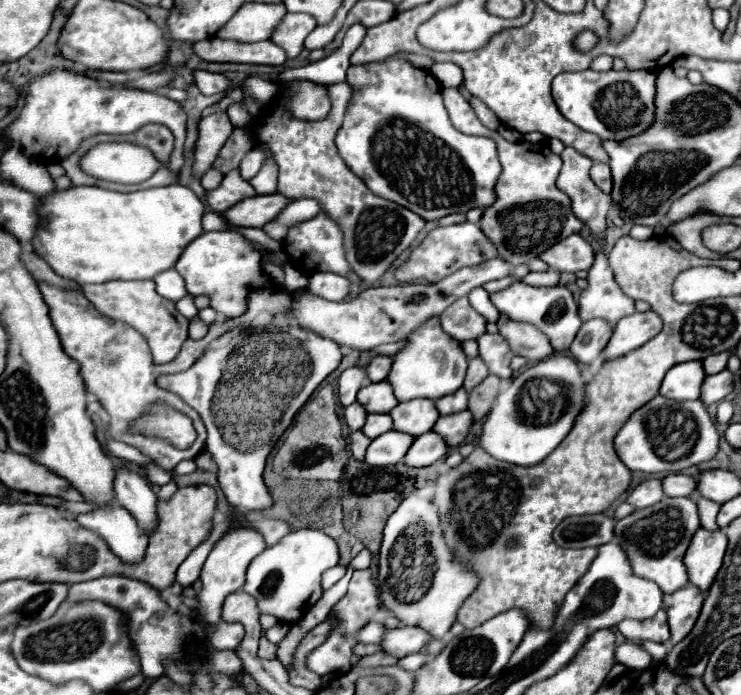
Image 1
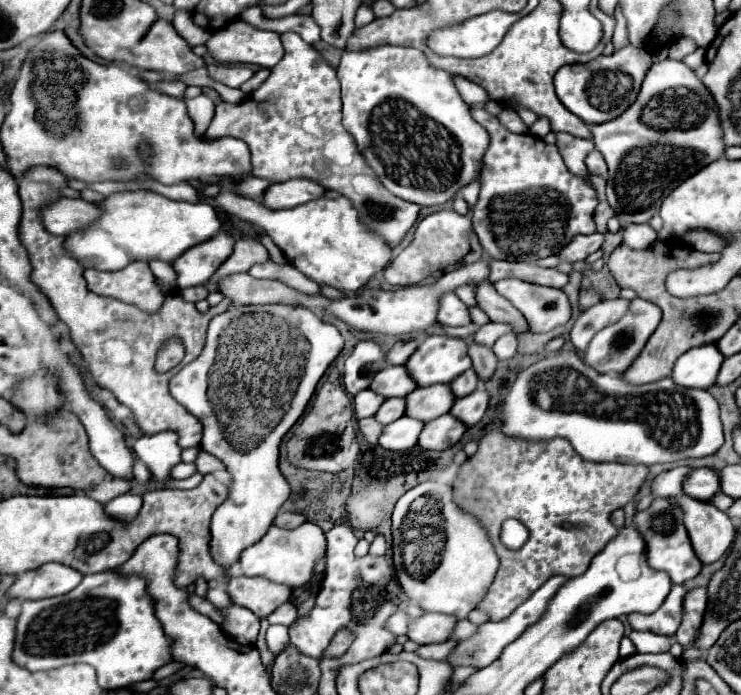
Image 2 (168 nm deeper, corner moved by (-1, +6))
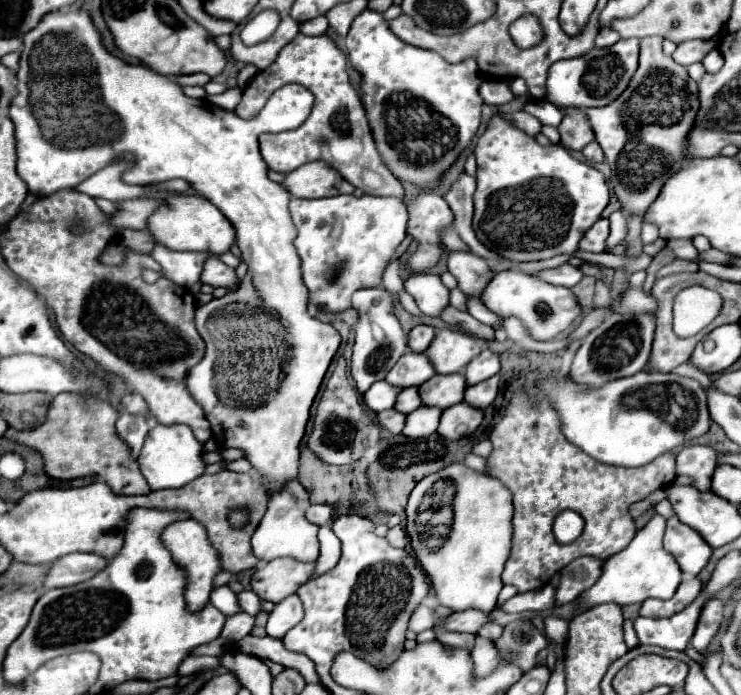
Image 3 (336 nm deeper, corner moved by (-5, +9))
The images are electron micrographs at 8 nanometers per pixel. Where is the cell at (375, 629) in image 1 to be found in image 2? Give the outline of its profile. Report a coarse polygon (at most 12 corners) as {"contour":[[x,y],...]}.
{"contour":[[399,609],[387,621],[393,635],[405,635],[409,617]]}

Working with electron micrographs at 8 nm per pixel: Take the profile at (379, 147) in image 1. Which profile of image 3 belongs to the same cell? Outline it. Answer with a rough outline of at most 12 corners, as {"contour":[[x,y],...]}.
{"contour":[[369,8],[345,42],[387,168],[433,190],[479,128],[477,62]]}

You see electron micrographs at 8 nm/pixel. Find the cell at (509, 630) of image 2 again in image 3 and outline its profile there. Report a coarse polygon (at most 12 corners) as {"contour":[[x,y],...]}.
{"contour":[[577,558],[561,572],[557,606],[569,604],[601,576],[599,558]]}

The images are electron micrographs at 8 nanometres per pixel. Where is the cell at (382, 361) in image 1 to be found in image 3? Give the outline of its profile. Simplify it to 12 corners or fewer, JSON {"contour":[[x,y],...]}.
{"contour":[[415,326],[409,332],[409,348],[423,352],[435,338],[433,326]]}

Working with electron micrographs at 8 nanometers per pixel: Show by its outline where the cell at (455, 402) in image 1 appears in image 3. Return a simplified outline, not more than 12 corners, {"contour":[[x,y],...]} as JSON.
{"contour":[[485,348],[465,368],[467,384],[495,376],[499,354]]}

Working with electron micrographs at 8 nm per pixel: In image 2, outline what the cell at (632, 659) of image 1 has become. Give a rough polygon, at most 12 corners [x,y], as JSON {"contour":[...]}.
{"contour":[[631,631],[637,653],[665,653],[671,637]]}

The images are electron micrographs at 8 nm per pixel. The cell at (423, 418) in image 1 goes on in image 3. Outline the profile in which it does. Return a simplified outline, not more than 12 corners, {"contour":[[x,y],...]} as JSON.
{"contour":[[463,374],[421,384],[423,404],[445,410],[463,400]]}

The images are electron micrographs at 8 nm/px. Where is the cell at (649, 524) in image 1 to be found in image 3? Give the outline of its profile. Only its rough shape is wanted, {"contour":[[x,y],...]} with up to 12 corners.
{"contour":[[677,516],[667,520],[665,550],[685,576],[697,576],[713,548]]}

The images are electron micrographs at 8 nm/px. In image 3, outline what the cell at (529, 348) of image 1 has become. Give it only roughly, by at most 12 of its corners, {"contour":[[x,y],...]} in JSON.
{"contour":[[447,252],[465,294],[481,296],[493,272],[477,254]]}

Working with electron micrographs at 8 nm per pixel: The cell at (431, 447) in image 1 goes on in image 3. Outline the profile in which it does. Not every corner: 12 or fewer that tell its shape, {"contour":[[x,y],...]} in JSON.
{"contour":[[459,402],[443,412],[437,432],[449,440],[473,434],[481,410]]}

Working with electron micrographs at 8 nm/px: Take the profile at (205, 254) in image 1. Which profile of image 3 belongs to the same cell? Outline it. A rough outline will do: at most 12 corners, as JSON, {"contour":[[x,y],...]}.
{"contour":[[155,242],[161,274],[191,288],[211,254],[175,252]]}

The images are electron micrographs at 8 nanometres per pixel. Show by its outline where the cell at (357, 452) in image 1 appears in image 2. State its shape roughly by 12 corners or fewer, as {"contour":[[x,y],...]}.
{"contour":[[375,417],[361,419],[357,427],[367,443],[377,443],[383,425]]}

